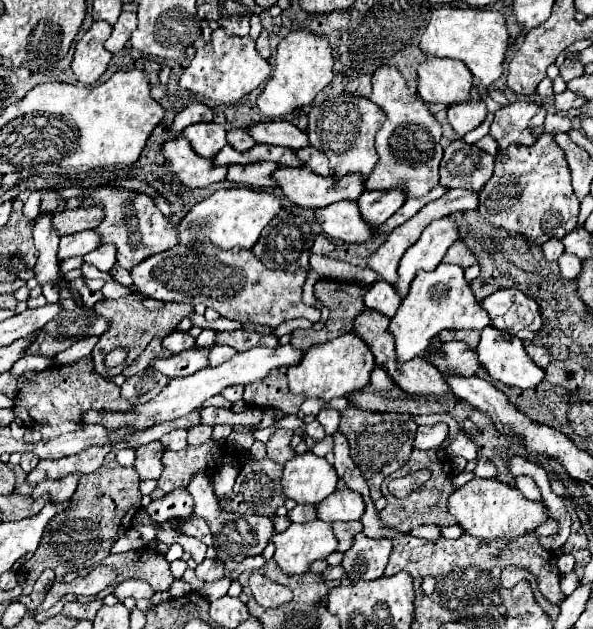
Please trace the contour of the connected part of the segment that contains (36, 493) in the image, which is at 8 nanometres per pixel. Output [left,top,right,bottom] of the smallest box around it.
[33,473,81,501]

